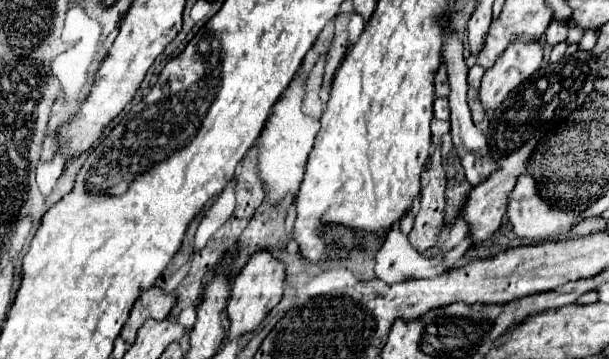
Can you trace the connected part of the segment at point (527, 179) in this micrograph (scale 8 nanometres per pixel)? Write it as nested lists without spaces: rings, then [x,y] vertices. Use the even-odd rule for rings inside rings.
[[[526,172],[518,176],[514,190],[508,194],[508,220],[510,220],[516,236],[522,236],[522,238],[544,240],[544,238],[550,238],[556,234],[568,234],[580,216],[582,216],[582,212],[564,212],[560,208],[554,208],[554,206],[542,202],[542,198],[538,196],[534,178]]]

